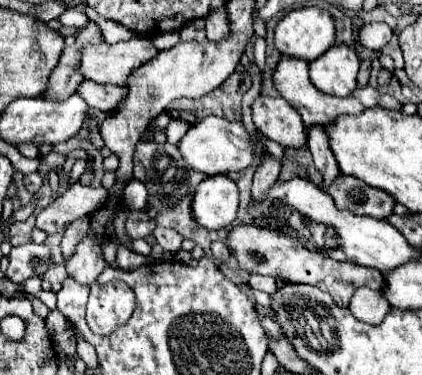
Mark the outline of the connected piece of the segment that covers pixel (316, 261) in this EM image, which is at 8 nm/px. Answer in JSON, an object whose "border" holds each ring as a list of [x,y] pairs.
{"border":[[[239,224],[229,232],[227,246],[235,252],[239,266],[251,274],[267,274],[273,278],[283,278],[293,284],[311,284],[331,294],[333,302],[341,308],[349,306],[353,292],[361,286],[369,286],[371,290],[383,290],[385,280],[379,270],[365,270],[365,266],[353,266],[351,262],[337,262],[321,252],[309,250],[297,238],[287,238],[281,232],[259,228],[255,224]]]}

